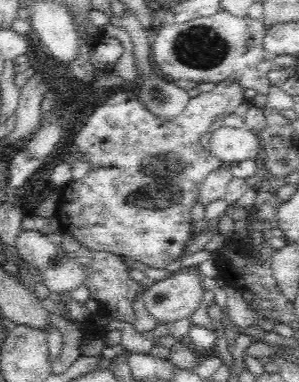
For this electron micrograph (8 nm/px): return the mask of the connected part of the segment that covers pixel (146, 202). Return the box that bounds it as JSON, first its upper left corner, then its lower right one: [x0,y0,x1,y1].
[54,79,250,269]

